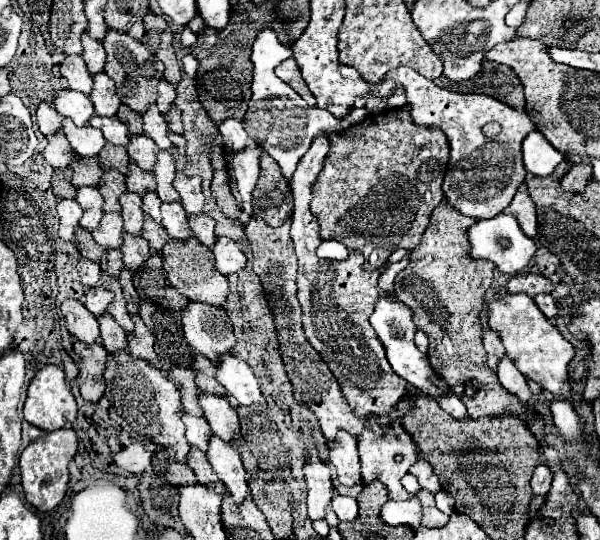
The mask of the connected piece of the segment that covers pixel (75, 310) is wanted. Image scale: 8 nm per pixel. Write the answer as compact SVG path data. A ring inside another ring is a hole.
M64 300L62 314L66 318L68 332L76 336L80 342L92 344L100 338L96 316L80 300Z

